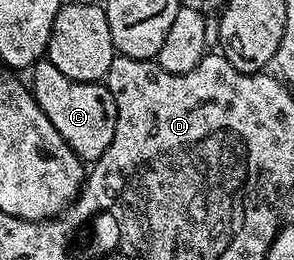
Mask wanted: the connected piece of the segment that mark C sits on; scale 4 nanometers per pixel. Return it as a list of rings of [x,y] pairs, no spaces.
[[[46,57],[39,59],[34,64],[32,74],[34,74],[34,83],[32,82],[34,99],[48,117],[48,121],[52,121],[56,133],[60,133],[60,137],[64,137],[66,144],[77,153],[79,159],[93,161],[100,158],[104,149],[108,149],[108,145],[112,145],[112,137],[116,129],[116,101],[112,101],[112,93],[108,88],[101,82],[81,83],[64,77],[64,73],[60,73],[60,69],[56,69],[56,65],[52,65],[49,58]]]

